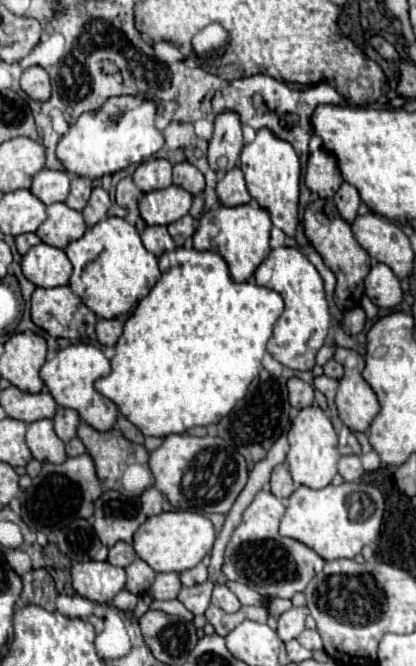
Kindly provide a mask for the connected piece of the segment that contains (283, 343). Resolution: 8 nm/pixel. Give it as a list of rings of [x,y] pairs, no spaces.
[[[281,246],[271,250],[271,254],[255,270],[255,280],[259,286],[271,288],[285,300],[285,312],[277,320],[273,336],[267,344],[269,354],[283,366],[293,370],[311,370],[315,366],[315,354],[325,344],[329,332],[329,306],[323,290],[323,278],[317,268],[307,260],[299,248]]]

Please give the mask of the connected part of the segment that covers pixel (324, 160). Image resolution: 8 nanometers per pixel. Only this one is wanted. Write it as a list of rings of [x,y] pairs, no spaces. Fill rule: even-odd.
[[[319,148],[311,152],[307,160],[307,174],[305,174],[305,184],[311,192],[317,192],[321,198],[331,200],[341,186],[343,178],[337,168],[337,158],[325,150]]]

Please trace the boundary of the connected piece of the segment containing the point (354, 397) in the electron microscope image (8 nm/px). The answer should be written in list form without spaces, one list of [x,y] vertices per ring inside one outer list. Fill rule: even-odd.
[[[337,348],[335,360],[345,368],[345,376],[339,380],[335,396],[339,418],[353,432],[367,432],[379,412],[379,402],[371,386],[361,376],[365,360],[359,352],[347,348]]]

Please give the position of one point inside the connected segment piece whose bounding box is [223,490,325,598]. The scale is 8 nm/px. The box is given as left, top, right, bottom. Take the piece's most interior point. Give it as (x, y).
(258, 556)

